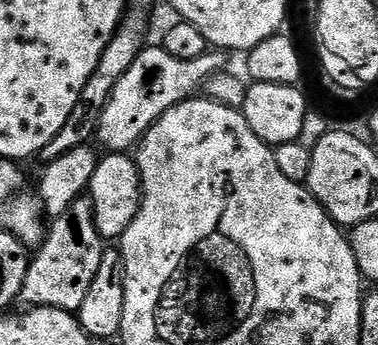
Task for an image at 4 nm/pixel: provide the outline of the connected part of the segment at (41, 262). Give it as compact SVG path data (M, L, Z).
M80 197L49 223L45 238L33 251L21 301L30 308L47 306L77 312L80 304L84 304L84 296L88 296L88 287L100 268L103 249L104 240L94 223L90 203L85 197Z

